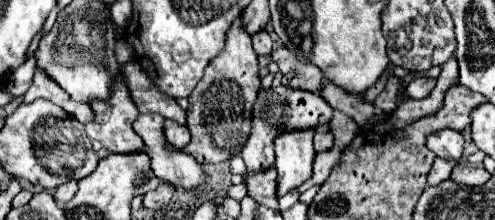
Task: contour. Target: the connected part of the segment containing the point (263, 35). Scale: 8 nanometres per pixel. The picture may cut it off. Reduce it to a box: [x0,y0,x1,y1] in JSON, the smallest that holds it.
[252,30,272,56]

